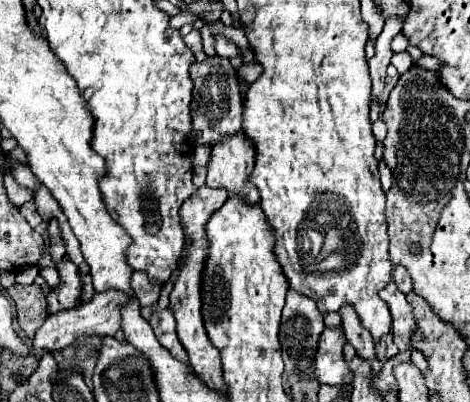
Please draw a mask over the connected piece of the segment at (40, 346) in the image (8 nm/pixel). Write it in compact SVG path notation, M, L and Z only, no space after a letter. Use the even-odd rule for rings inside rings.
M110 289L104 293L96 293L92 297L92 301L78 305L76 309L70 311L62 311L60 315L50 315L46 317L46 321L38 327L34 339L32 339L32 347L34 347L34 355L40 359L44 351L58 351L68 347L76 337L80 335L116 335L116 331L120 329L120 309L128 303L128 293Z

